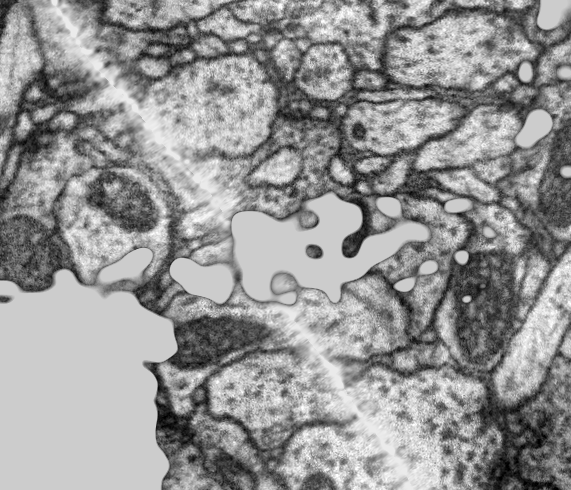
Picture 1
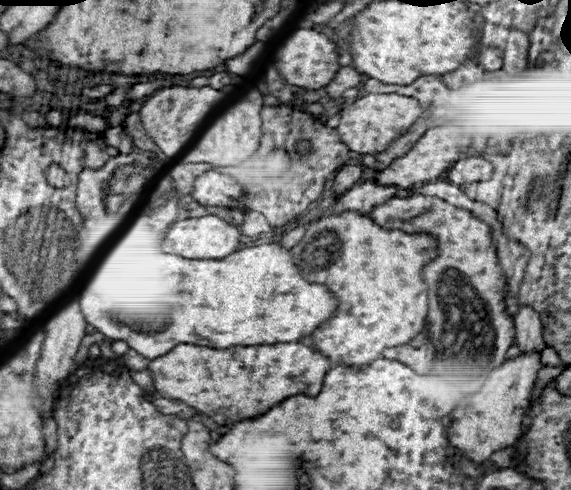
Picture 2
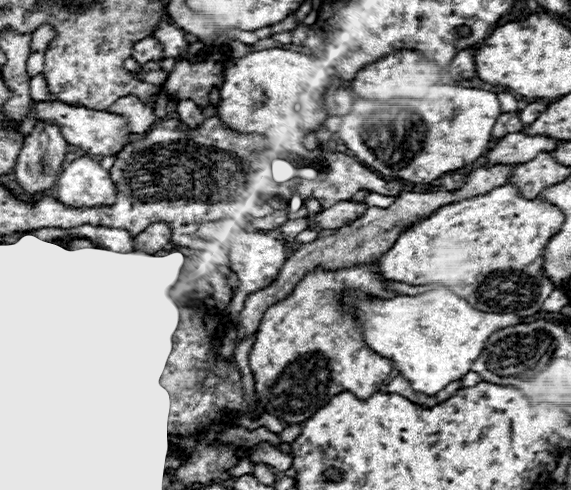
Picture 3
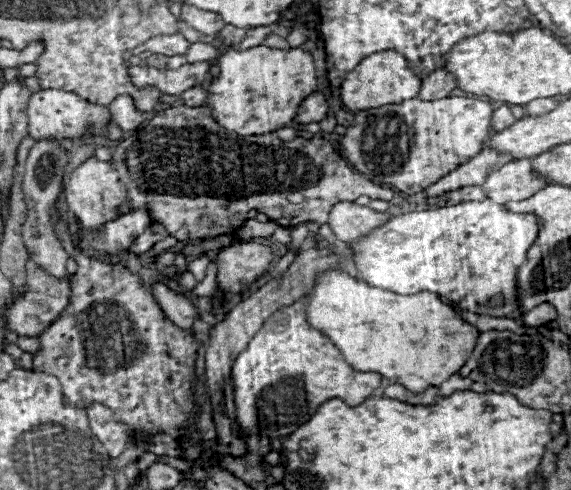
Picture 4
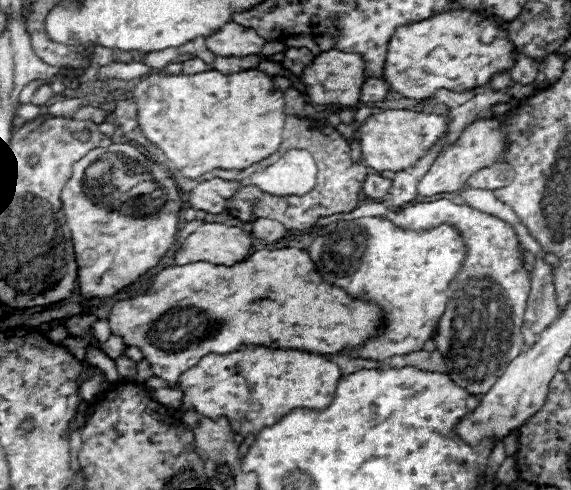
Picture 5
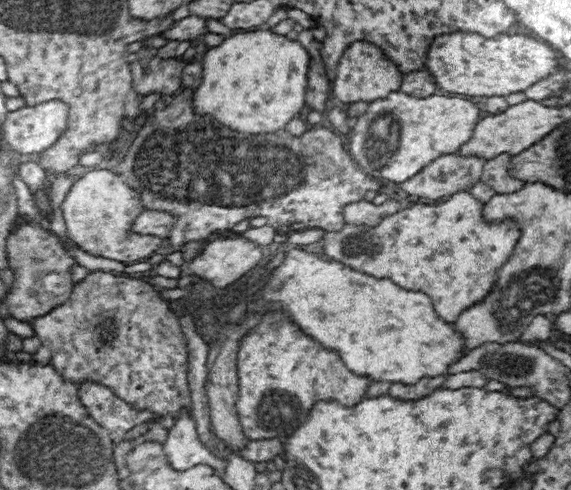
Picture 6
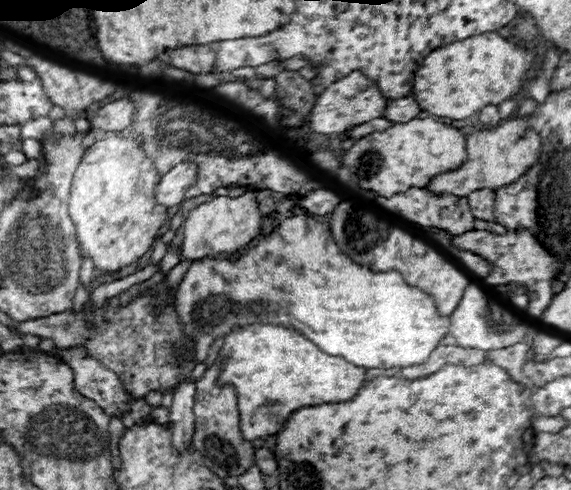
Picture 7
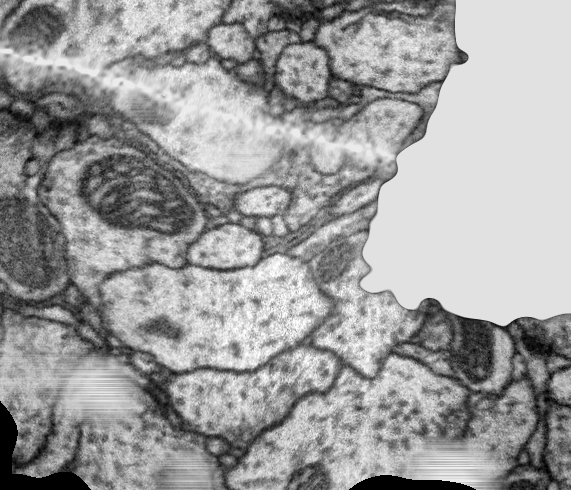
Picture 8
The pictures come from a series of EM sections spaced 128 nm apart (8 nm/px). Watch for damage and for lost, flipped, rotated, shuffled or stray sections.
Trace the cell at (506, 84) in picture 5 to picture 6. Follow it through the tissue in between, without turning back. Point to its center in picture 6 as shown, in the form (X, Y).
(495, 105)

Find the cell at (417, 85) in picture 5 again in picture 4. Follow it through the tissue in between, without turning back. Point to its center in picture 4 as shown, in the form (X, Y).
(514, 68)

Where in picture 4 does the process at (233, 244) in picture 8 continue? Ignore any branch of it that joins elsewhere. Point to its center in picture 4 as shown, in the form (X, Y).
(238, 265)

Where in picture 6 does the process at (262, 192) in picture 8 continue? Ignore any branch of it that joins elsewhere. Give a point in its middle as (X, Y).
(152, 223)

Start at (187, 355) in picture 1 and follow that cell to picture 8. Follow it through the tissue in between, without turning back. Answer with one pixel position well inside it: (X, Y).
(189, 316)

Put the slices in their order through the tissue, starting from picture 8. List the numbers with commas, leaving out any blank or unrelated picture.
8, 2, 5, 1, 7, 6, 4, 3

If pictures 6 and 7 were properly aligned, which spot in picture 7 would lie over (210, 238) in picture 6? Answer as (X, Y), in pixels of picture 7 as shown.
(211, 205)

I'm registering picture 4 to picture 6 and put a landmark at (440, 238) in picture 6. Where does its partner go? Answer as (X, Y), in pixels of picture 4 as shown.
(439, 241)

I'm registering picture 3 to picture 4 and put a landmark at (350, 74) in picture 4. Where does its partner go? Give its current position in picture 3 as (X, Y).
(354, 65)

